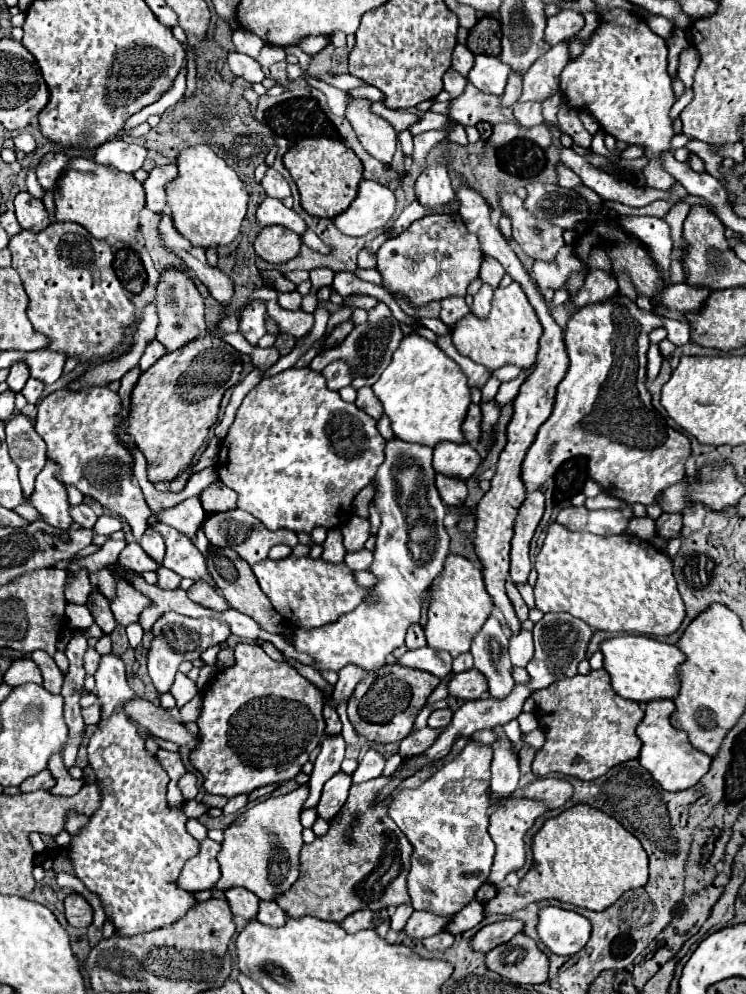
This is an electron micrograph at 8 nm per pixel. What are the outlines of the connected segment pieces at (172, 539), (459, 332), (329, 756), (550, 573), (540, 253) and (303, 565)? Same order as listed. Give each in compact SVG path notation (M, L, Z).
M154 523L150 525L150 529L162 533L166 541L164 567L172 569L180 577L188 577L194 581L198 577L204 577L206 581L210 581L210 573L206 569L206 557L198 551L198 547L186 535L182 535L180 531L164 523Z
M512 283L506 289L494 291L492 309L486 317L476 317L468 313L452 329L452 343L464 357L474 363L484 365L488 371L496 371L504 365L516 365L518 369L530 369L538 351L538 341L542 337L542 325L534 313L534 307L526 301L518 283Z
M326 735L322 741L322 749L314 761L314 771L310 775L310 797L304 807L314 807L320 801L322 785L340 771L340 763L344 759L344 739L342 735Z
M552 523L544 545L536 557L538 581L534 585L536 609L542 613L548 611L566 611L572 617L586 621L592 629L612 631L612 633L640 633L664 637L674 633L684 619L684 601L676 589L676 579L672 575L672 561L668 555L658 551L652 543L638 537L622 535L594 535L582 531L568 531L566 527Z
M502 193L500 207L512 217L512 237L518 241L522 251L532 259L550 263L564 245L562 229L534 221L534 217L530 217L530 213L526 213L526 209L522 207L522 199L518 199L516 195Z
M286 557L286 559L264 559L252 566L252 570L262 591L270 597L274 609L288 621L288 625L298 623L304 629L326 625L326 621L334 621L334 617L342 613L350 613L360 605L368 591L356 585L352 571L346 569L344 563L332 565L322 559L310 557Z

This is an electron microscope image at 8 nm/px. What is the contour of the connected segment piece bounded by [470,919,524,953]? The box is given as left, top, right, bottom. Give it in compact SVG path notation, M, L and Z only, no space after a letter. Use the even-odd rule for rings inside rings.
M498 921L492 925L484 925L482 929L478 929L478 933L470 939L470 949L478 951L478 953L488 953L490 949L510 941L510 937L514 937L516 933L522 931L522 923L520 921Z

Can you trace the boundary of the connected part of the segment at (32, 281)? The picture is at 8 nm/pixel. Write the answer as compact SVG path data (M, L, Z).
M50 223L42 233L16 233L10 239L8 249L12 253L12 267L18 271L28 293L28 319L36 331L48 337L46 349L64 353L68 359L76 357L78 363L96 363L106 357L114 357L126 339L126 331L138 323L138 315L114 273L114 253L110 243L94 239L78 223Z

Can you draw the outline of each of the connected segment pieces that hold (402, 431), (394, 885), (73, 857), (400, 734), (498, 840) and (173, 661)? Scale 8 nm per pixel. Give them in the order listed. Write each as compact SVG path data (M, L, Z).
M410 333L402 339L390 365L372 385L372 391L380 399L384 415L390 419L390 427L398 439L428 447L438 441L464 443L460 425L470 403L466 375L456 361L452 361L436 343L424 339L422 335Z
M460 737L446 757L420 767L414 777L410 775L402 779L402 783L386 797L386 801L378 801L378 793L386 787L388 781L396 779L394 775L380 775L366 783L352 785L344 807L330 819L328 833L302 847L298 881L290 887L290 891L274 897L274 903L292 917L312 915L324 921L340 923L346 915L366 907L370 911L378 911L410 901L406 891L406 877L410 873L410 857L414 849L398 825L388 817L388 805L398 795L398 791L416 789L426 779L430 779L432 773L436 773L448 761L456 759L470 741L470 737Z
M114 653L102 655L94 679L96 697L100 699L102 707L102 721L98 723L98 731L90 737L88 759L92 769L96 771L98 787L102 789L102 805L90 817L90 823L78 835L72 835L68 857L74 865L74 875L78 875L78 879L82 879L92 893L98 893L102 897L106 917L114 921L116 931L122 931L128 937L130 933L174 923L182 913L186 913L186 909L190 909L190 905L196 903L194 895L174 887L174 879L178 879L184 861L198 853L198 841L186 831L186 815L182 813L182 809L168 807L168 773L160 767L154 755L146 753L144 739L138 737L136 725L130 723L126 713L122 711L124 701L136 697L128 687L122 657Z
M398 663L384 665L382 669L368 673L368 677L364 677L356 687L354 697L348 701L348 719L354 725L356 733L368 741L402 741L410 733L418 711L426 703L426 697L436 689L438 683L440 679L430 673L408 669Z
M520 799L520 801L506 803L502 809L496 809L490 815L488 833L490 833L492 841L496 843L496 853L494 853L494 863L492 863L490 875L486 879L488 885L498 885L508 873L518 871L524 865L524 855L526 855L524 853L524 833L532 827L536 817L542 815L544 811L548 811L544 805L538 805L536 801L530 801L530 799Z
M170 611L154 623L152 633L154 633L154 639L152 639L152 645L148 651L148 671L150 671L150 679L154 681L154 687L158 691L166 693L174 681L178 665L182 661L194 661L208 647L218 645L220 641L226 641L230 635L230 629L228 629L228 625L224 625L216 619L192 619L192 617Z

